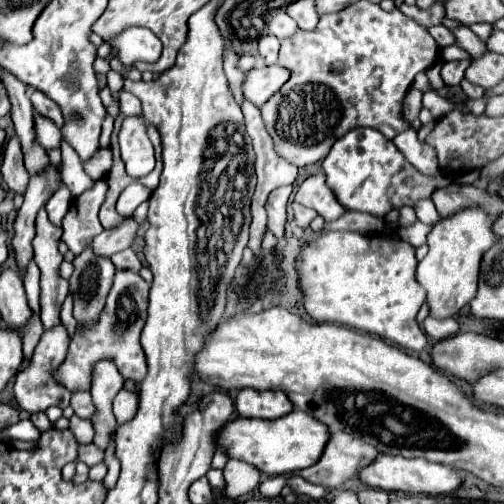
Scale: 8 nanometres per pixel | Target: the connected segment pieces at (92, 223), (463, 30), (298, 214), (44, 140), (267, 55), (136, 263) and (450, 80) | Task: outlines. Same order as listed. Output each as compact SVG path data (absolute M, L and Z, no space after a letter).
M104 179L94 181L90 189L86 189L72 201L72 209L68 209L68 213L64 215L62 241L74 255L80 255L86 247L90 247L92 239L104 229L98 221L98 209L104 201L106 189L108 187Z
M456 27L456 29L452 29L452 33L456 37L456 45L462 47L464 51L468 51L472 61L476 61L476 57L482 57L488 51L486 41L482 41L478 35L474 35L470 31L470 27Z
M292 203L292 211L294 211L294 221L298 223L298 227L306 229L310 225L310 221L316 217L316 211L314 209L308 209L308 207L302 207L298 203Z
M36 113L36 141L40 143L40 147L48 149L48 147L56 147L60 145L62 133L56 127L54 121L48 121L48 117L40 117Z
M264 35L260 39L260 55L262 55L262 59L268 65L276 63L276 59L278 59L278 47L280 47L280 43L278 43L278 39L274 35Z
M134 249L120 251L120 253L112 255L110 259L116 263L118 269L132 269L132 271L140 271L142 269L142 263L140 263L140 259L138 259L138 255L136 255Z
M464 59L464 61L450 61L450 63L444 63L442 67L442 79L446 85L460 85L462 77L464 77L464 71L468 69L470 61Z

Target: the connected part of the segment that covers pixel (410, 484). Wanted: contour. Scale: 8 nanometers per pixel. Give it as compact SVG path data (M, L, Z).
M380 453L380 457L376 457L376 461L372 461L372 465L366 465L364 469L360 469L360 473L356 477L374 489L400 491L400 493L424 493L424 495L448 495L456 487L462 485L460 473L452 467L446 467L440 463L430 463L424 459L414 459L414 457L408 459L408 457L388 455L388 453L386 455Z

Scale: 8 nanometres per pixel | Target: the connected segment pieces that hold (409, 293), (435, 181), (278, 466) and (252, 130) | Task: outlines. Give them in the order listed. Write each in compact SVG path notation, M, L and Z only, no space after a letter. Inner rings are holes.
M354 231L324 233L320 239L308 243L296 261L308 315L314 321L340 323L378 335L412 353L422 351L428 339L416 323L416 315L426 293L416 281L418 261L414 251L412 245L382 235L368 237Z
M368 127L352 129L340 137L322 161L322 169L326 173L328 187L346 211L372 213L374 217L386 217L392 209L402 209L406 205L414 207L418 201L430 199L436 187L446 187L454 181L454 177L442 171L436 175L420 173L404 159L392 141L388 141L380 131Z
M294 409L280 419L236 417L218 429L216 447L222 449L230 459L242 459L256 465L264 475L284 475L314 465L320 459L328 437L330 431L324 423L300 409Z
M244 101L242 103L242 113L244 113L244 119L246 119L246 133L252 137L252 145L254 145L254 153L256 153L256 175L258 175L258 185L256 185L256 191L254 191L254 197L252 197L252 225L250 225L250 241L248 241L248 247L254 253L260 253L260 237L262 237L262 233L266 229L266 211L264 211L266 197L268 197L268 193L272 189L276 189L280 185L293 184L298 177L298 168L292 167L290 163L286 163L274 151L272 137L264 129L264 121L260 117L258 107L254 107L250 101Z

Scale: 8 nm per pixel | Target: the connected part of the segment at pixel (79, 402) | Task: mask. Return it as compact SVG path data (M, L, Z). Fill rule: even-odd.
M80 389L72 393L72 409L78 417L92 417L92 413L96 413L96 407L92 405L92 397L88 391Z

